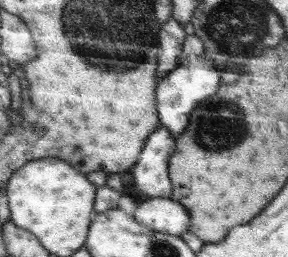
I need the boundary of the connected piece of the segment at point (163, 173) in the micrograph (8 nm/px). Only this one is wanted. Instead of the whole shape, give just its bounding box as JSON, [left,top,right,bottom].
[133,127,176,198]

